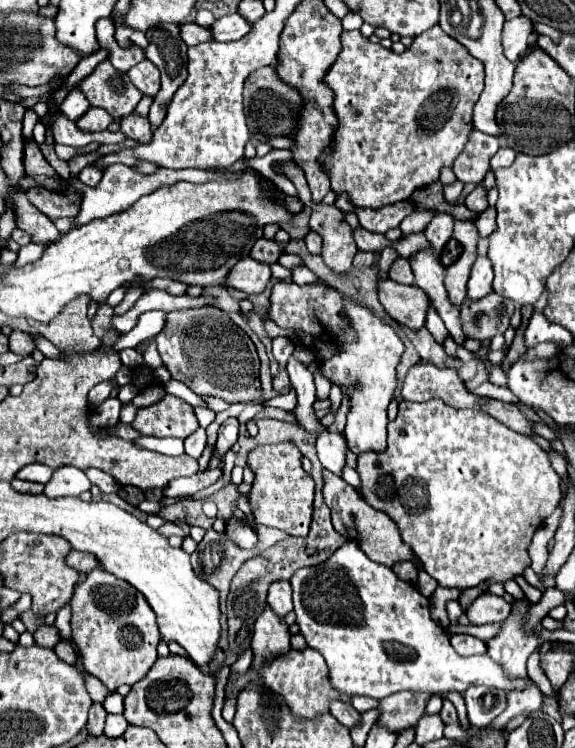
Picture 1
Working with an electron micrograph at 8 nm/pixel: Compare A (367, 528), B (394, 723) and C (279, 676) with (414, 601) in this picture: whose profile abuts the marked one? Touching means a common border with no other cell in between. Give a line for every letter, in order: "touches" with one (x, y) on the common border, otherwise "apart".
A: touches (366, 553)
B: touches (407, 692)
C: touches (327, 669)

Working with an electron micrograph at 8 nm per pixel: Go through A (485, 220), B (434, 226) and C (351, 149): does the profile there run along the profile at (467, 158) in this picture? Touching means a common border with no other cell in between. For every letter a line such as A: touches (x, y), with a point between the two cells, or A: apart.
A: apart
B: apart
C: touches (462, 148)

